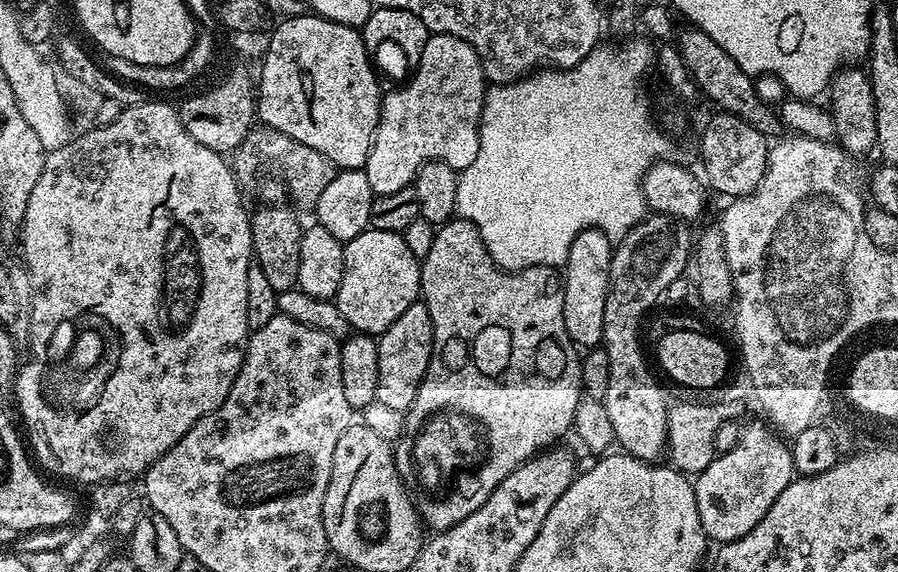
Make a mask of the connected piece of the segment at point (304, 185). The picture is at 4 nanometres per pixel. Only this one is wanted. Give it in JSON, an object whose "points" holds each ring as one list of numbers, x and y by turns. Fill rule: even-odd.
{"points":[[260,126,249,131,248,137,236,149,234,159,236,159,234,171,237,184,247,186,252,183,260,184,263,180,272,184,277,180,278,183,284,184,289,198,293,201,288,200,297,209,315,209,318,198,322,198,322,190,326,190,330,182,334,182,338,171,336,164,330,162,326,154,318,154,318,150,310,150,310,146,267,126]]}

